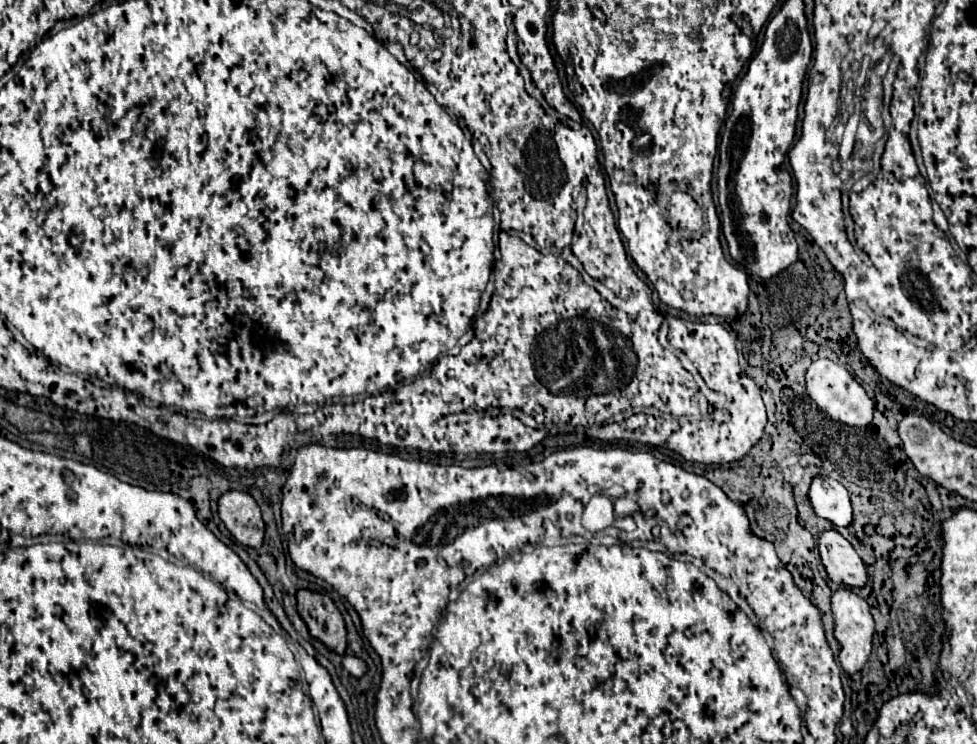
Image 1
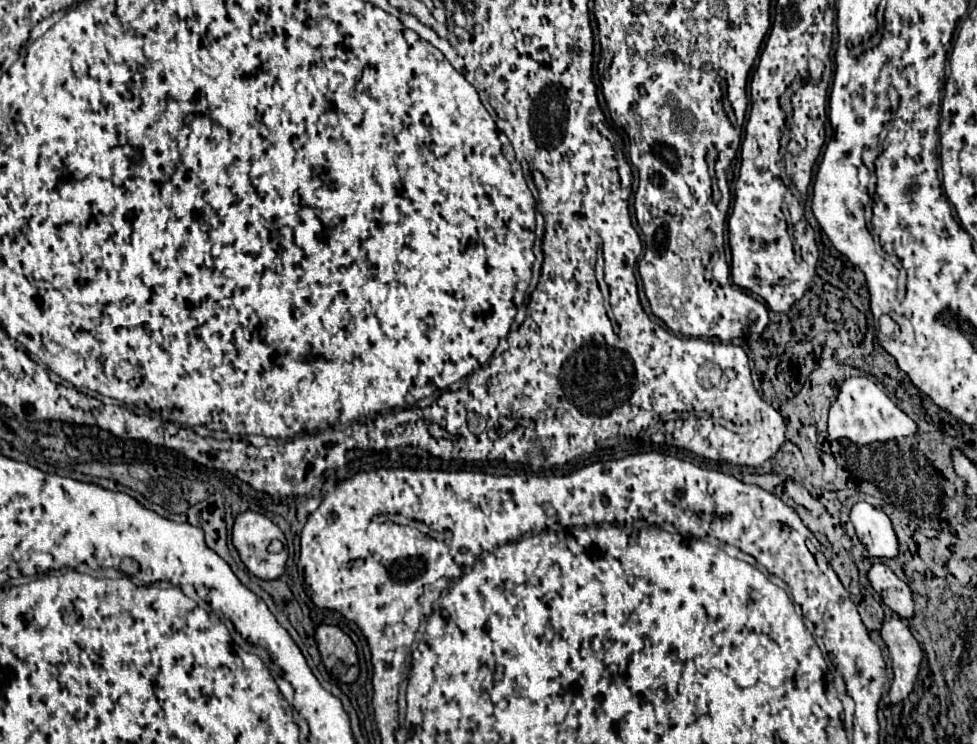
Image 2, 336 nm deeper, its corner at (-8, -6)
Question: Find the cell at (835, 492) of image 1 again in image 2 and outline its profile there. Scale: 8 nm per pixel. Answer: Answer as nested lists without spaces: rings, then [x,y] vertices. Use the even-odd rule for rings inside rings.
[[[857,503],[851,509],[851,523],[855,525],[859,541],[867,547],[869,555],[895,559],[899,555],[897,533],[891,519],[869,503]]]

